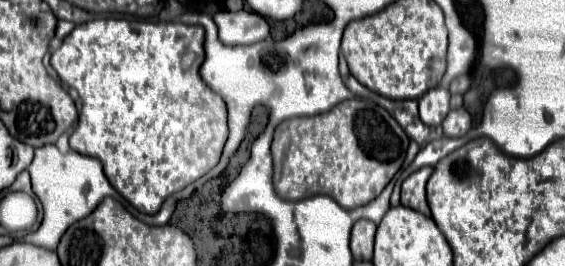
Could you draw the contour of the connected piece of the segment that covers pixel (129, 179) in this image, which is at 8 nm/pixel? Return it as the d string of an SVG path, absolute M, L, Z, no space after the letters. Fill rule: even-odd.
M96 18L90 20L86 24L80 24L72 30L72 34L68 34L62 42L62 46L52 54L52 68L58 72L60 80L66 82L68 86L76 88L80 98L82 98L82 112L80 112L80 120L76 130L70 136L70 148L80 152L80 154L88 154L92 158L98 158L104 164L104 174L108 176L110 184L140 212L144 214L156 214L162 206L162 202L172 196L174 192L180 192L182 188L186 188L188 184L196 182L198 178L202 178L206 172L210 172L220 156L222 156L222 148L228 140L228 112L226 112L226 104L224 100L208 88L208 84L200 78L200 66L204 62L204 28L202 26L188 26L182 22L144 22L144 20L124 20L124 18Z

